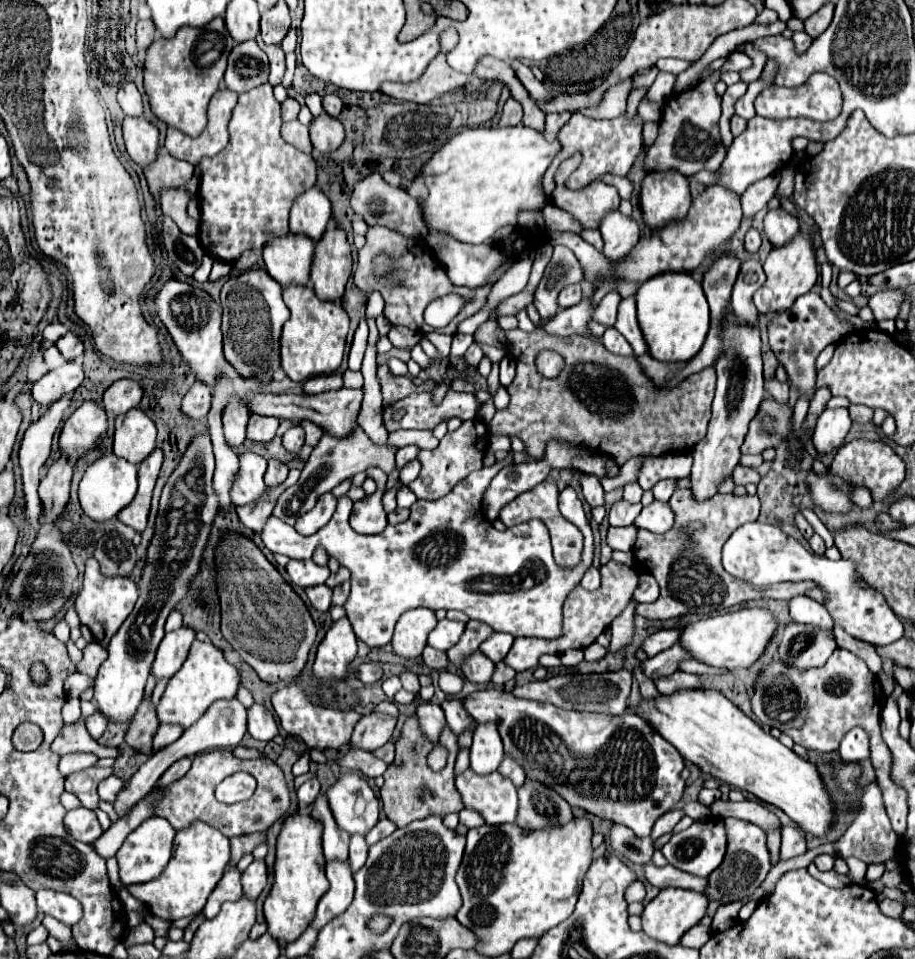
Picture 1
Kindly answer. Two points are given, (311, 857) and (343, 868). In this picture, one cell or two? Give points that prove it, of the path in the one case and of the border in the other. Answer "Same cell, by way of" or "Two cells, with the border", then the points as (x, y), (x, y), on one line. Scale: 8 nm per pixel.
Two cells, with the border (310, 926), (321, 897), (330, 887), (325, 873), (326, 862)

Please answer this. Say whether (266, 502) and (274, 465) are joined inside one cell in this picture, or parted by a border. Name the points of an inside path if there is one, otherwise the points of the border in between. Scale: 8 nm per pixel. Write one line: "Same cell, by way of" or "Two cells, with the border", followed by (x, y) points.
Two cells, with the border (266, 488), (278, 487), (280, 484), (283, 484), (284, 480), (287, 480), (288, 472), (290, 470)

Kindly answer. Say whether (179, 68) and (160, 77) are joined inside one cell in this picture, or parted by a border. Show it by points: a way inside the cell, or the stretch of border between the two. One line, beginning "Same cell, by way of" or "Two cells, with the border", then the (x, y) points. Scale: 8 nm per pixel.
Same cell, by way of (173, 77)

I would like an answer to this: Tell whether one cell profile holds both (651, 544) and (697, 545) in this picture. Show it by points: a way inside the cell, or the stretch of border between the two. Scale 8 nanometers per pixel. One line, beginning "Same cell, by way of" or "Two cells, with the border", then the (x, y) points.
Same cell, by way of (674, 544)

